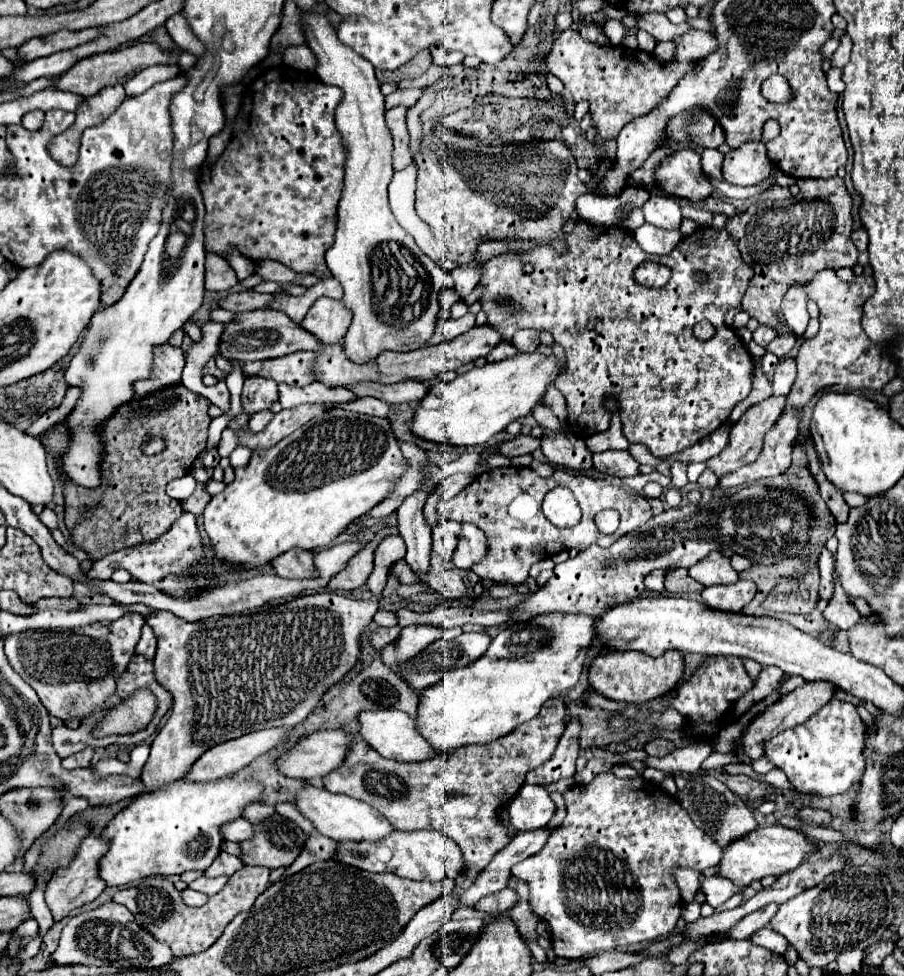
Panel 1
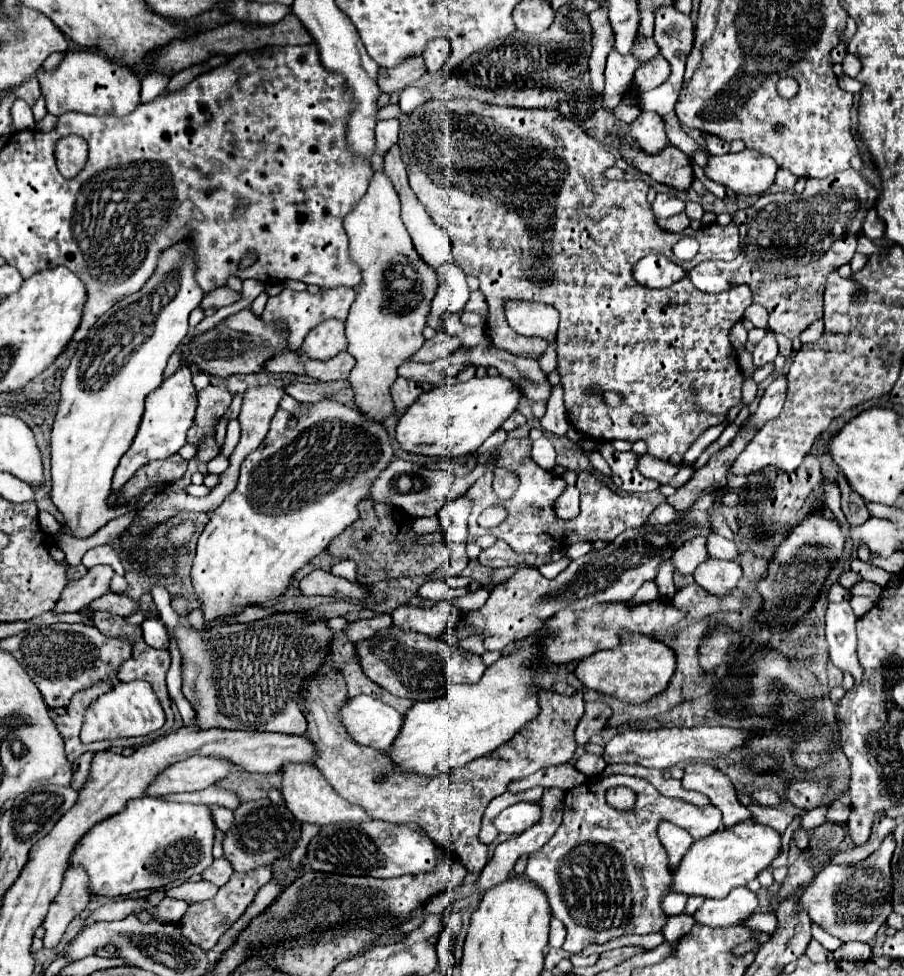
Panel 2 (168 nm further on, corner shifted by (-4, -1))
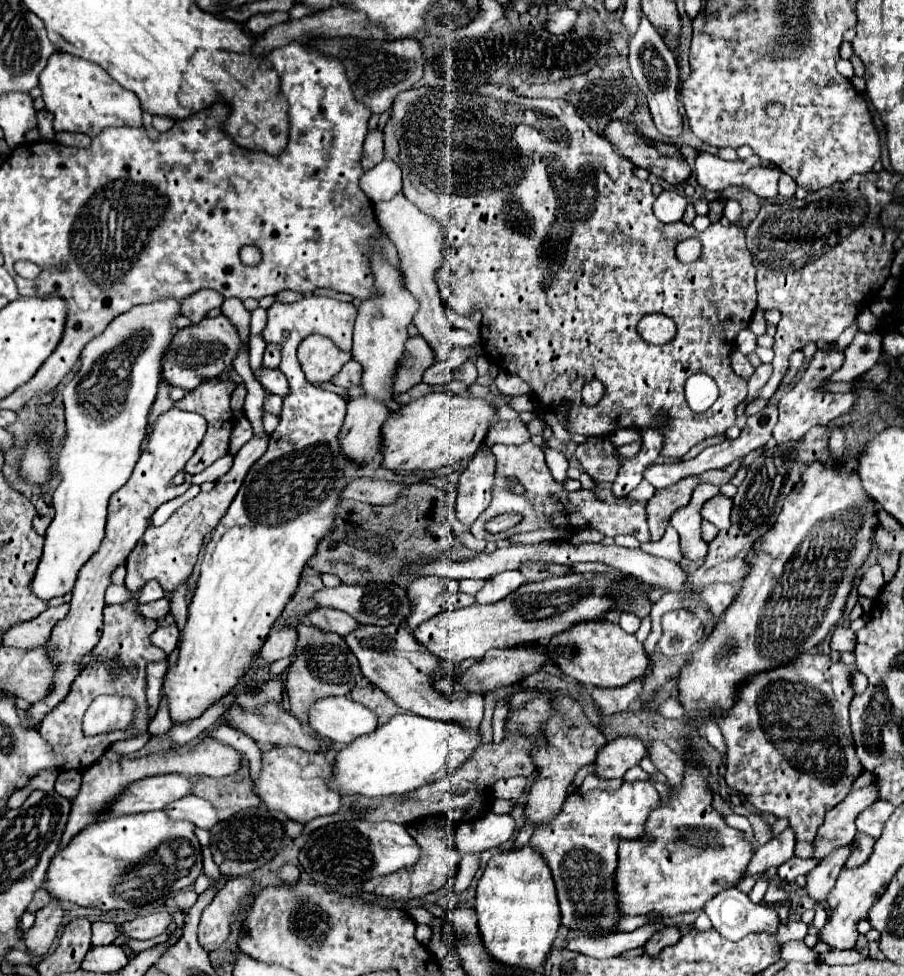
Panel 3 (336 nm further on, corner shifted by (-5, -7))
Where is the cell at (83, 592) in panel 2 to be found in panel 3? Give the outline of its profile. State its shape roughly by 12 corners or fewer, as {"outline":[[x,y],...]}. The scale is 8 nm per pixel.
{"outline":[[68,603],[50,607],[36,619],[10,627],[4,647],[42,647]]}

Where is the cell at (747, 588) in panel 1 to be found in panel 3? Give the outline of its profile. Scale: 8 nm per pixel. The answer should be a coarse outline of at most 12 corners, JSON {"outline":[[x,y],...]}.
{"outline":[[690,611],[662,617],[664,655],[688,653],[704,635]]}

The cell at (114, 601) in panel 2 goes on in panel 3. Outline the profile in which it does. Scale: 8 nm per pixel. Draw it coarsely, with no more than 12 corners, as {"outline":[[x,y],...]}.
{"outline":[[158,599],[140,605],[140,613],[150,619],[164,619],[170,613],[170,601]]}

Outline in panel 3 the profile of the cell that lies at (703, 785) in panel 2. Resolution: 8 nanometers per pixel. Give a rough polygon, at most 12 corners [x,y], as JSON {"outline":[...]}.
{"outline":[[650,741],[648,757],[678,787],[684,761],[662,741]]}

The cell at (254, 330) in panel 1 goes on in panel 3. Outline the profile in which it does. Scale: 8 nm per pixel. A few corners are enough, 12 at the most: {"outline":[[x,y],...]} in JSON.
{"outline":[[224,315],[174,333],[162,381],[192,391],[232,367],[240,337]]}

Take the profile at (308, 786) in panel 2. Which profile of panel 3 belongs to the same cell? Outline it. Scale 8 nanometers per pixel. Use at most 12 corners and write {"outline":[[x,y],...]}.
{"outline":[[262,751],[254,793],[292,821],[332,815],[324,753]]}

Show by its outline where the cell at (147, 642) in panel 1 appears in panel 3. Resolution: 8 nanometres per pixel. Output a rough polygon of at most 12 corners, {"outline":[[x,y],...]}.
{"outline":[[176,625],[158,627],[150,639],[166,655],[178,645]]}

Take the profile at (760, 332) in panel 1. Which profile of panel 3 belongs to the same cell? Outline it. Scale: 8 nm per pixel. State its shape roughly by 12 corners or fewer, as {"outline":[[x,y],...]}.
{"outline":[[770,363],[762,365],[748,379],[748,403],[758,399],[760,389],[772,375]]}

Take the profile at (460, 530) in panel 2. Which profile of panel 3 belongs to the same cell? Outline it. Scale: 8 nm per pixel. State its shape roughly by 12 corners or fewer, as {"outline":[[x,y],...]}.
{"outline":[[482,445],[458,483],[456,517],[470,529],[490,505],[496,459]]}

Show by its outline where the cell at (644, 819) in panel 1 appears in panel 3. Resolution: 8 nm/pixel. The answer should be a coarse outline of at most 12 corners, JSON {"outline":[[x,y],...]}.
{"outline":[[650,781],[574,791],[530,839],[552,871],[562,925],[618,915],[618,843],[638,839]]}

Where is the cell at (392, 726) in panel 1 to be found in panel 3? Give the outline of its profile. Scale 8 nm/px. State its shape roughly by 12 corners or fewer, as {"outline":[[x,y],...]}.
{"outline":[[348,695],[316,699],[308,723],[336,745],[378,727]]}

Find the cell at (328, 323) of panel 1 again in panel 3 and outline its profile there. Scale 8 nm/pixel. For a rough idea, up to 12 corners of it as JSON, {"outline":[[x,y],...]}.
{"outline":[[322,335],[306,337],[298,361],[312,385],[328,383],[352,355]]}

